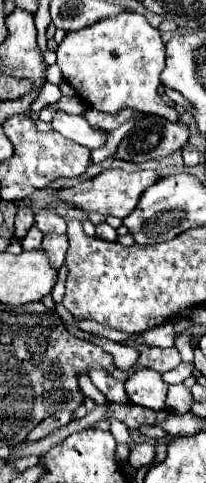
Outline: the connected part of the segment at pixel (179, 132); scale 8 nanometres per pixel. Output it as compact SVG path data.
M147 117L139 121L119 143L113 159L123 161L151 161L159 157L169 157L173 151L187 143L189 129L183 123L171 123L163 117Z

